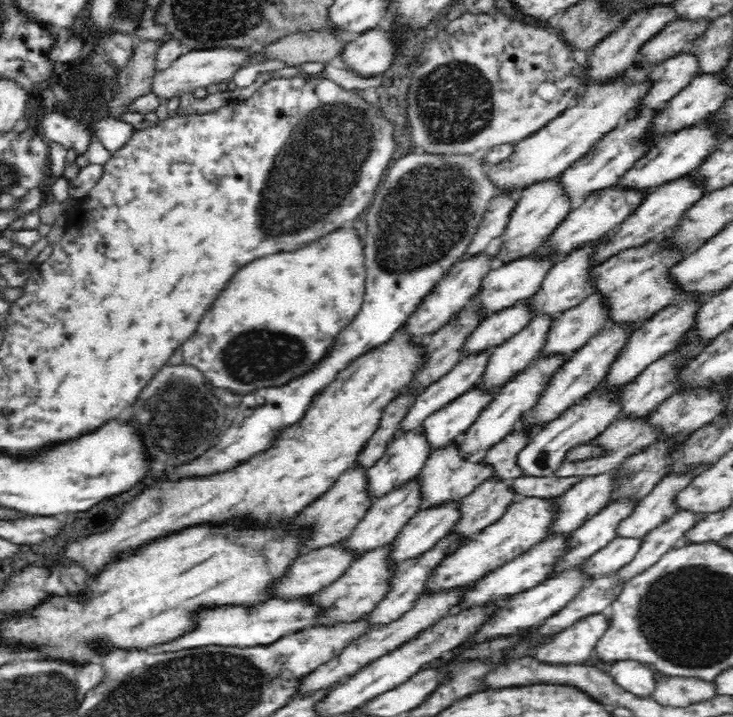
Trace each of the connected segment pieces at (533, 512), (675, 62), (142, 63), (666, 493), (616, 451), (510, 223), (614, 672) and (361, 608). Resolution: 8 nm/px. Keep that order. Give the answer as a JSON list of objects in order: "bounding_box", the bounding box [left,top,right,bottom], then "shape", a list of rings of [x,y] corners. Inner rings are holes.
[{"bounding_box":[423,498,553,596],"shape":[[[520,498],[512,502],[504,514],[490,526],[483,528],[477,535],[458,546],[456,552],[442,558],[423,582],[423,596],[438,595],[452,588],[468,587],[474,581],[480,580],[485,574],[510,562],[517,556],[526,553],[530,548],[545,540],[546,529],[553,519],[551,500],[541,498]]]},{"bounding_box":[624,53,698,120],"shape":[[[680,53],[650,68],[650,72],[645,76],[650,88],[639,99],[637,105],[628,111],[624,120],[636,119],[641,116],[642,110],[655,110],[662,106],[678,90],[690,84],[696,70],[698,70],[696,58],[685,53]]]},{"bounding_box":[108,41,161,119],"shape":[[[135,41],[132,56],[128,64],[119,70],[122,95],[114,98],[108,104],[111,117],[119,119],[127,111],[127,104],[138,96],[150,93],[152,78],[157,72],[157,55],[161,41]]]},{"bounding_box":[616,474,694,538],"shape":[[[674,474],[664,476],[655,487],[637,500],[632,512],[618,521],[616,537],[642,538],[663,522],[666,522],[678,510],[673,508],[673,496],[685,487],[694,474]]]},{"bounding_box":[553,417,659,478],"shape":[[[619,417],[607,426],[606,430],[603,430],[596,438],[594,443],[600,443],[604,445],[604,454],[598,456],[598,458],[592,458],[592,460],[584,460],[584,462],[563,462],[558,467],[558,470],[553,472],[553,476],[556,478],[572,478],[572,476],[600,476],[600,474],[606,474],[606,472],[614,471],[618,468],[626,457],[644,450],[644,448],[650,446],[650,444],[656,442],[659,437],[659,432],[646,424],[645,418],[623,418]]]},{"bounding_box":[489,180,576,262],"shape":[[[546,180],[533,184],[517,192],[516,204],[511,208],[503,231],[499,234],[500,244],[494,254],[489,254],[489,262],[512,262],[522,257],[530,256],[545,238],[562,222],[563,216],[576,203],[568,201],[562,195],[559,181]]]},{"bounding_box":[605,660,654,696],"shape":[[[615,660],[605,666],[606,673],[624,690],[638,696],[654,692],[654,669],[638,660]]]},{"bounding_box":[308,546,394,628],"shape":[[[384,546],[363,554],[361,558],[354,560],[342,576],[339,576],[332,584],[326,585],[308,597],[309,606],[317,608],[316,626],[328,628],[342,622],[356,622],[384,598],[384,593],[389,589],[389,584],[385,582],[389,582],[389,576],[394,569],[394,567],[388,567],[386,563],[386,555],[389,552],[390,546]]]}]

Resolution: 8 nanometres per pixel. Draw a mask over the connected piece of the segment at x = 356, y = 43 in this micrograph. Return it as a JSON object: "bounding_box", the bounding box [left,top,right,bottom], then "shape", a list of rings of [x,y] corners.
{"bounding_box":[336,29,400,78],"shape":[[[373,29],[344,44],[336,59],[360,78],[380,76],[393,64],[398,46],[400,44],[391,42],[384,30]]]}

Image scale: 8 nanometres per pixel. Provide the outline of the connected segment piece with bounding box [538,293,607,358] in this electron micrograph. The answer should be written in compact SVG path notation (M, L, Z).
M597 294L584 299L550 321L539 356L569 356L605 328L605 302Z

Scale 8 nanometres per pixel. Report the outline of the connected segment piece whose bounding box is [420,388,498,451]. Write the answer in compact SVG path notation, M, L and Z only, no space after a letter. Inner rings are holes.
M472 388L426 416L421 422L420 429L429 448L432 451L444 448L458 439L497 390L498 388L494 390Z

